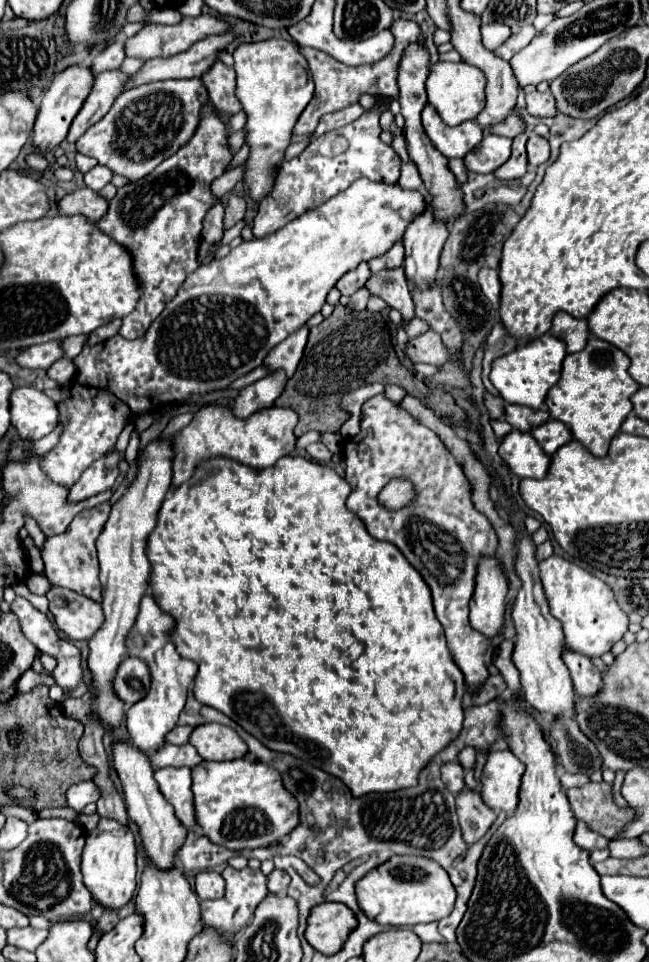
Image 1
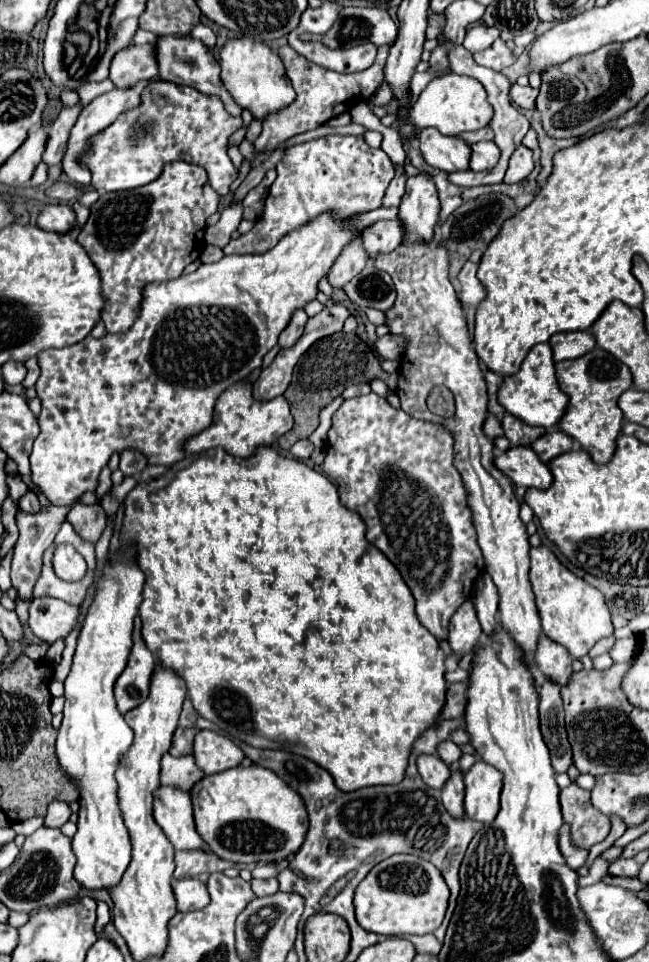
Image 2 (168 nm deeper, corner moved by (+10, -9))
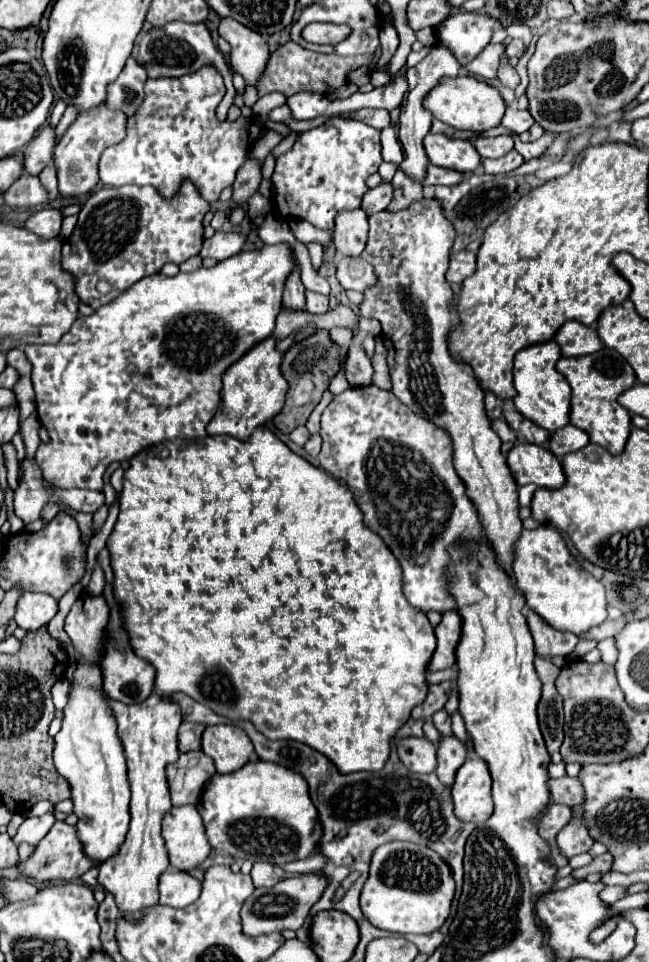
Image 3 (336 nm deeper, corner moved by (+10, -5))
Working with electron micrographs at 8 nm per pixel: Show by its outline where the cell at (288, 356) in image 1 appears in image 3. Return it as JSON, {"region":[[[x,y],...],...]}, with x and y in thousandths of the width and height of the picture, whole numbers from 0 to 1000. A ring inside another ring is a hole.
{"region":[[[451,282],[439,294],[436,317],[445,323],[470,323],[470,298],[467,298],[458,282]]]}

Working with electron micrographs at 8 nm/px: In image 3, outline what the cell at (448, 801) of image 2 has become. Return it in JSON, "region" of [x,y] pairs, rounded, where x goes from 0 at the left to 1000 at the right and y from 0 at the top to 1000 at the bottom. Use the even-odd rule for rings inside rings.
{"region":[[[683,766],[673,779],[673,789],[676,789],[676,795],[670,804],[686,818],[695,818],[701,812],[704,799],[720,789],[720,779],[704,766]]]}

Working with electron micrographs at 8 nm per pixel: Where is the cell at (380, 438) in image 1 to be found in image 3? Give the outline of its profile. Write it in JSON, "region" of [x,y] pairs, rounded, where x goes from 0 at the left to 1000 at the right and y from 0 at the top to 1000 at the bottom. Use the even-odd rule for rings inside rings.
{"region":[[[569,400],[541,402],[504,421],[495,433],[495,454],[495,488],[535,504],[535,508],[544,512],[547,523],[562,535],[565,548],[596,564],[596,569],[615,583],[621,591],[621,614],[627,625],[652,637],[686,637],[701,633],[698,619],[692,619],[695,604],[689,587],[695,579],[689,571],[698,564],[738,564],[738,558],[744,558],[744,550],[729,523],[716,517],[716,504],[698,488],[698,463],[692,458],[692,450],[686,450],[686,446],[673,442],[664,442],[661,436],[643,433],[643,429],[612,417],[606,409]]]}

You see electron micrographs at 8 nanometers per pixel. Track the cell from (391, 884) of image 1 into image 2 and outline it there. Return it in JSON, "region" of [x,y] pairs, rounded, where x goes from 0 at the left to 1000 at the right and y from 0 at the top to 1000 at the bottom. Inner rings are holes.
{"region":[[[612,887],[581,897],[547,926],[547,951],[559,966],[584,972],[658,972],[667,970],[689,947],[692,922],[676,903],[643,889]]]}

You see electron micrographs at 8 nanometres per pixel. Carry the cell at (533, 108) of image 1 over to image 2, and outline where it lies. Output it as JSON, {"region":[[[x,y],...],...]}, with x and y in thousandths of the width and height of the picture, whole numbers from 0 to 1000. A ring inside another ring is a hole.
{"region":[[[790,88],[787,90],[787,105],[806,113],[824,113],[824,101],[827,101],[827,93],[821,90],[803,90],[803,88]]]}

